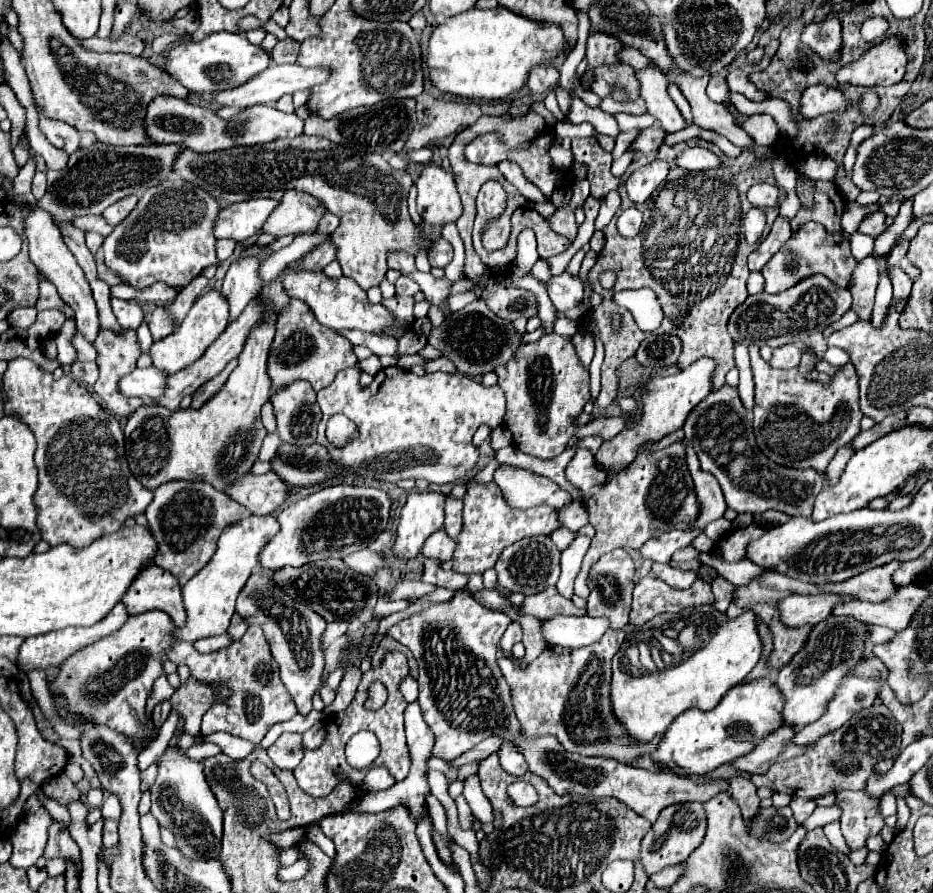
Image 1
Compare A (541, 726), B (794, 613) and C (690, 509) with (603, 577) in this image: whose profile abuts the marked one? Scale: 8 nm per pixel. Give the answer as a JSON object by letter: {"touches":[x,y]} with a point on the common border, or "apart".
{"A":{"touches":[616,629]},"B":"apart","C":{"touches":[595,562]}}

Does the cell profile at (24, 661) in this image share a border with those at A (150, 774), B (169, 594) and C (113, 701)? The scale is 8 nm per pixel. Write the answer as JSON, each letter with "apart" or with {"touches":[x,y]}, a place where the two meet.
{"A":"apart","B":{"touches":[125,608]},"C":{"touches":[94,641]}}

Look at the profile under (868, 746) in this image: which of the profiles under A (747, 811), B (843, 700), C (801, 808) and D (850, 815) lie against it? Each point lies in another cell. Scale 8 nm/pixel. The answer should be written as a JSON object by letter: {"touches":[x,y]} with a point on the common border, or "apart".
{"A":{"touches":[753,784]},"B":{"touches":[843,724]},"C":{"touches":[803,797]},"D":{"touches":[851,790]}}

